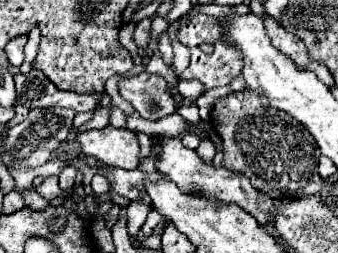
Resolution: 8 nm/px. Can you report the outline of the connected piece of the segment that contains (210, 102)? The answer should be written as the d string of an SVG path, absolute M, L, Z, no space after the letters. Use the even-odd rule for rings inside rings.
M229 85L206 90L196 101L196 105L199 107L200 118L208 119L215 102L219 98L227 96L229 92L231 92Z

